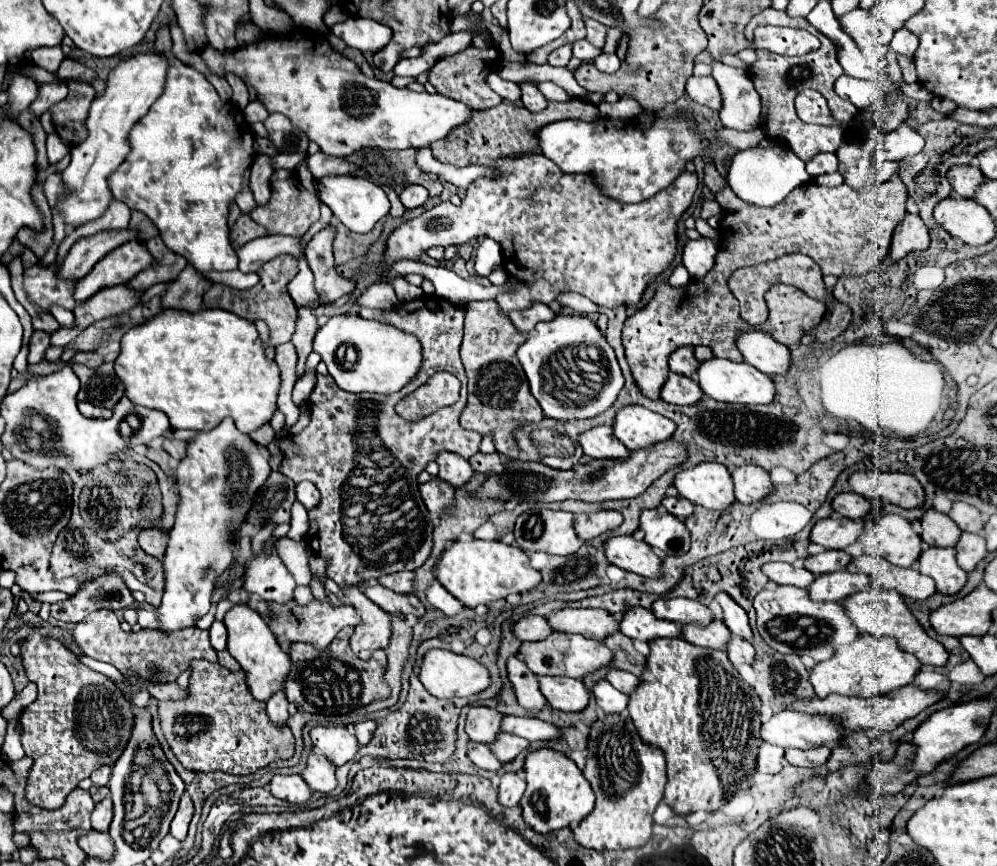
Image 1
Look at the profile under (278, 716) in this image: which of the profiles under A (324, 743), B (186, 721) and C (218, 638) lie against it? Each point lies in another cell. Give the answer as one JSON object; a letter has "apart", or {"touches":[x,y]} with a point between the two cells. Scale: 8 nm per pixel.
{"A":"apart","B":{"touches":[270,720]},"C":"apart"}

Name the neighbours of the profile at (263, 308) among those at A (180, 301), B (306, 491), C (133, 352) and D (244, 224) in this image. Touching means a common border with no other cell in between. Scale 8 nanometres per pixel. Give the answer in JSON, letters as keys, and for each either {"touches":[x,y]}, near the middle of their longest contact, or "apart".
{"A":{"touches":[202,295]},"B":"apart","C":{"touches":[231,312]},"D":"apart"}

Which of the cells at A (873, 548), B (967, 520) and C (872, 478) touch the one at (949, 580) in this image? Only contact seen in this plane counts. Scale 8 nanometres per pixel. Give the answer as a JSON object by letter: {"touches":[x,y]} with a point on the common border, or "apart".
{"A":{"touches":[917,558]},"B":"apart","C":"apart"}

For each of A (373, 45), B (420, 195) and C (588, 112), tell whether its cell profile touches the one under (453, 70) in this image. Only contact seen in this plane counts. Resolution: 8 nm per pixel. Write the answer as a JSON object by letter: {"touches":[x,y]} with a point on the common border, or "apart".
{"A":"apart","B":"apart","C":{"touches":[489,107]}}

